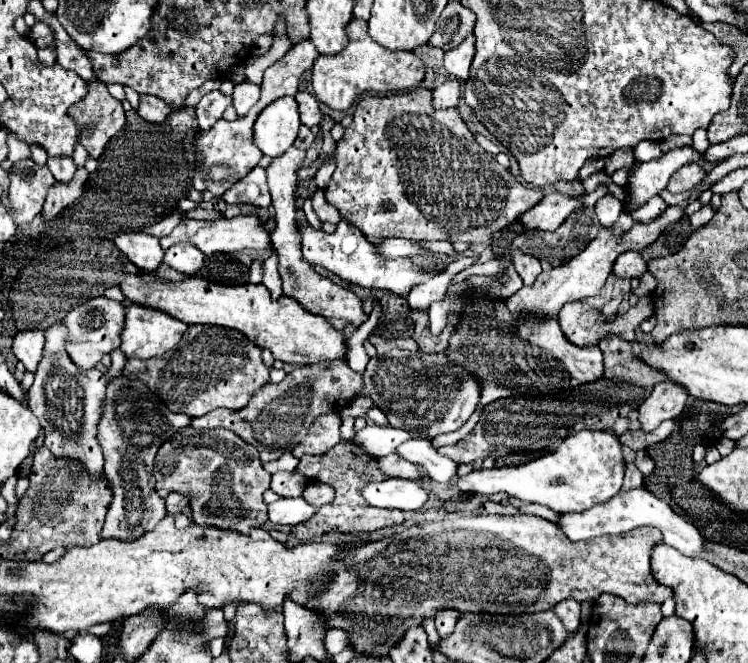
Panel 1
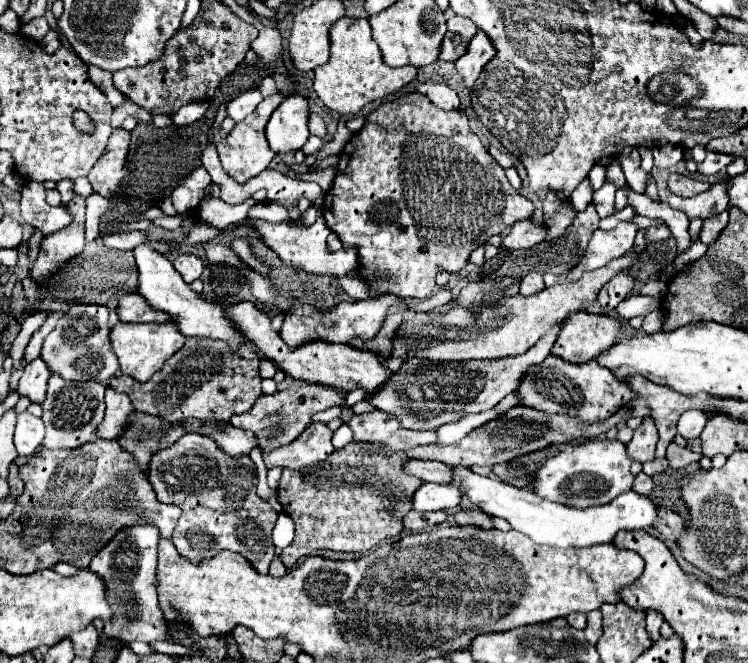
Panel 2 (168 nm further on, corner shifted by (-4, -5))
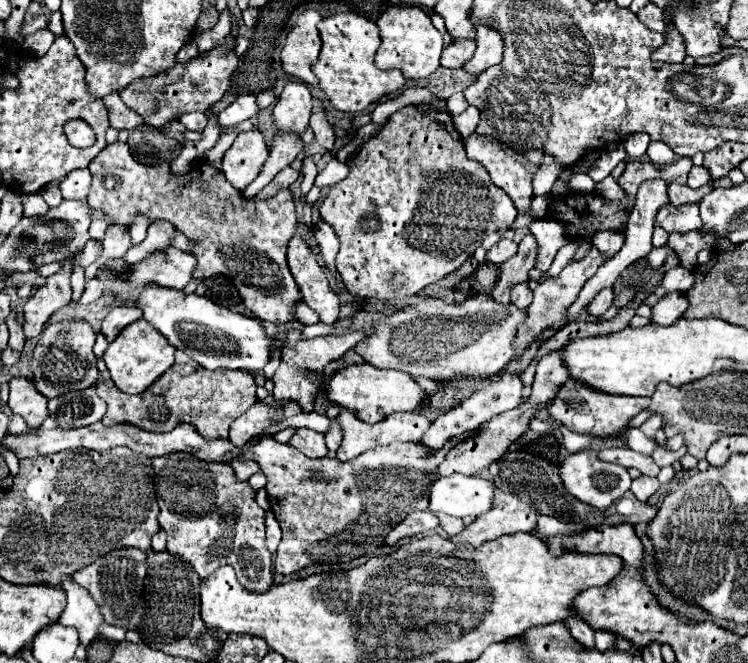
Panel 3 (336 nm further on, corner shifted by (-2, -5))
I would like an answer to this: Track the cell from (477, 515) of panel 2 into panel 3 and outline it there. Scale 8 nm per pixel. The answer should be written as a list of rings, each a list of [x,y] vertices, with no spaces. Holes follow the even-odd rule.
[[[437,512],[437,518],[439,518],[439,526],[447,532],[447,536],[451,536],[451,534],[453,534],[453,536],[459,534],[461,528],[465,526],[463,520],[453,518],[453,516],[449,516],[449,514],[441,514],[441,512]]]

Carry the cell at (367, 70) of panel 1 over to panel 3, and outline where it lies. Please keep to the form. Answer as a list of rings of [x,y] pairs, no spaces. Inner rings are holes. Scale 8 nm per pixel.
[[[335,14],[329,18],[323,18],[319,22],[319,36],[323,40],[321,52],[317,62],[313,64],[313,72],[319,78],[321,90],[327,94],[329,102],[341,110],[341,112],[363,112],[369,104],[377,102],[381,96],[387,96],[395,90],[399,90],[405,84],[405,78],[401,72],[395,70],[379,70],[373,64],[373,56],[377,50],[379,28],[375,22],[355,14]]]

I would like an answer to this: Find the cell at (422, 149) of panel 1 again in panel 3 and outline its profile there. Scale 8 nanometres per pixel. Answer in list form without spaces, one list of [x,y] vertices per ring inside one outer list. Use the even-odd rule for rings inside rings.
[[[415,106],[397,110],[385,128],[365,142],[347,164],[349,176],[329,188],[319,212],[321,218],[337,230],[341,246],[335,266],[353,296],[379,300],[413,296],[421,288],[455,272],[473,256],[487,234],[511,226],[517,218],[511,198],[487,180],[487,172],[483,172],[475,160],[467,160],[463,140],[449,112],[423,114]]]

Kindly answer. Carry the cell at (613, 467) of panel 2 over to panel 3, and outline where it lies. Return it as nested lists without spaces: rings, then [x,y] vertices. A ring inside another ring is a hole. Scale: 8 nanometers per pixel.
[[[577,452],[571,454],[561,466],[559,466],[559,474],[563,478],[563,484],[567,488],[567,492],[575,498],[579,498],[581,502],[597,508],[597,510],[607,510],[615,500],[619,500],[631,486],[631,476],[627,472],[625,466],[619,464],[607,464],[597,460],[595,452]]]

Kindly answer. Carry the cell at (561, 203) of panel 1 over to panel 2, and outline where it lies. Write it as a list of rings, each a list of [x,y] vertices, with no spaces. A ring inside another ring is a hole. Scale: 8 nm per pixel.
[[[519,220],[509,228],[509,234],[503,238],[503,246],[509,250],[517,248],[531,248],[539,242],[543,242],[547,236],[547,224],[545,222],[533,222],[533,220]]]

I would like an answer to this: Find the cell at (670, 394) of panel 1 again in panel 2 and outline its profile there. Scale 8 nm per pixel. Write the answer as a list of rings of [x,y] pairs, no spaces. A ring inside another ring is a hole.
[[[651,416],[643,418],[643,424],[635,430],[633,440],[627,444],[627,448],[629,448],[629,456],[631,456],[633,460],[639,460],[639,462],[653,460],[657,438],[659,438],[659,434],[657,434],[655,420],[653,420]]]

